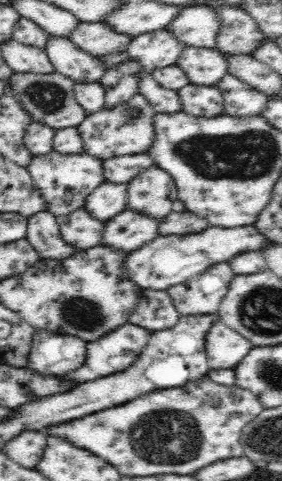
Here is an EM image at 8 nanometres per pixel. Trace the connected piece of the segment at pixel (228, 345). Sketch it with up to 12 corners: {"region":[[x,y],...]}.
{"region":[[220,320],[206,333],[209,368],[233,369],[253,347]]}

